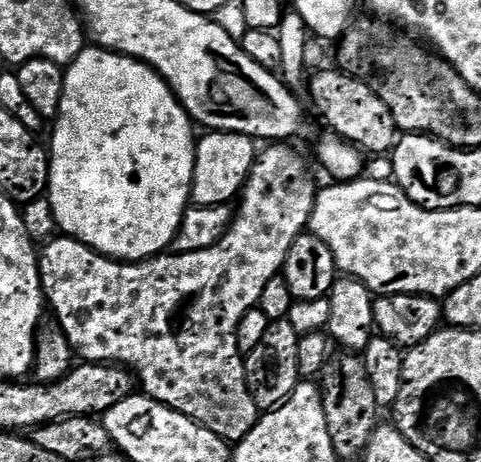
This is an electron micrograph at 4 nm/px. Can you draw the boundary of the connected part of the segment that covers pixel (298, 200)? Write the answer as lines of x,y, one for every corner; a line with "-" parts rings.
270,143
265,146
266,150
257,154
254,166
250,169
250,177
242,186
240,200
236,205
236,212
231,221
228,231
212,247
204,251
192,251
191,253
167,252
165,255
149,257
146,261
115,261
112,257
105,257
102,253
97,253
92,247
80,243
74,237
65,235
55,236
45,242
38,253
38,270
42,280
42,295
46,299
46,304
58,318
56,324
61,329
62,334
68,339
68,343
74,348
75,354
86,363
109,363
121,365
124,369
129,369
134,374
141,392
154,401
159,401
161,405
166,405
172,411
180,411
180,415
188,415
200,427
212,431
212,435
220,435
228,443
237,443
256,427
260,416
258,404
252,399
248,391
246,382
246,362
244,354
238,350
238,328
240,319
252,308
255,308
264,292
268,281
279,276
282,265
286,262
288,251
292,243
301,233
307,232
310,216
314,210
314,198
316,196
316,184
310,178
310,169
306,166
306,161
294,149
289,149
286,143

